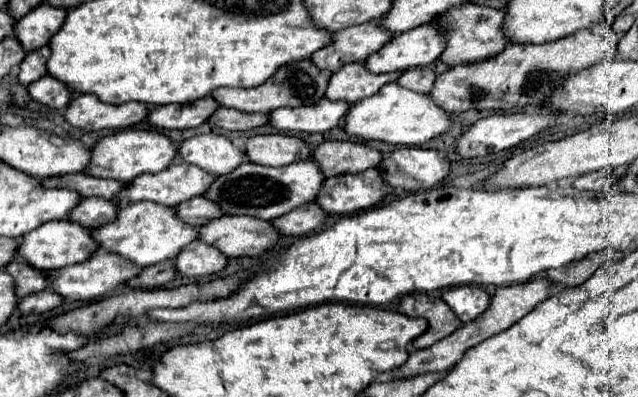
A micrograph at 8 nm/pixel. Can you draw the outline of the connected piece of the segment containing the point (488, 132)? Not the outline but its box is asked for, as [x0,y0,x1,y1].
[456,113,558,159]

